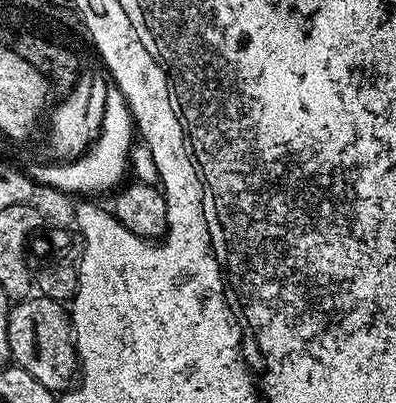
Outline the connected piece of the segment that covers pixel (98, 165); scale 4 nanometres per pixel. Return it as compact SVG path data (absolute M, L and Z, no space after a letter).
M111 82L107 86L103 90L105 100L104 118L96 141L84 155L73 162L38 162L39 164L33 164L29 168L26 167L26 175L36 185L53 187L70 196L77 196L77 194L99 194L101 192L107 194L124 181L123 176L127 170L129 160L129 146L133 136L135 138L135 125L133 114L129 111L125 96L119 90L117 84Z

